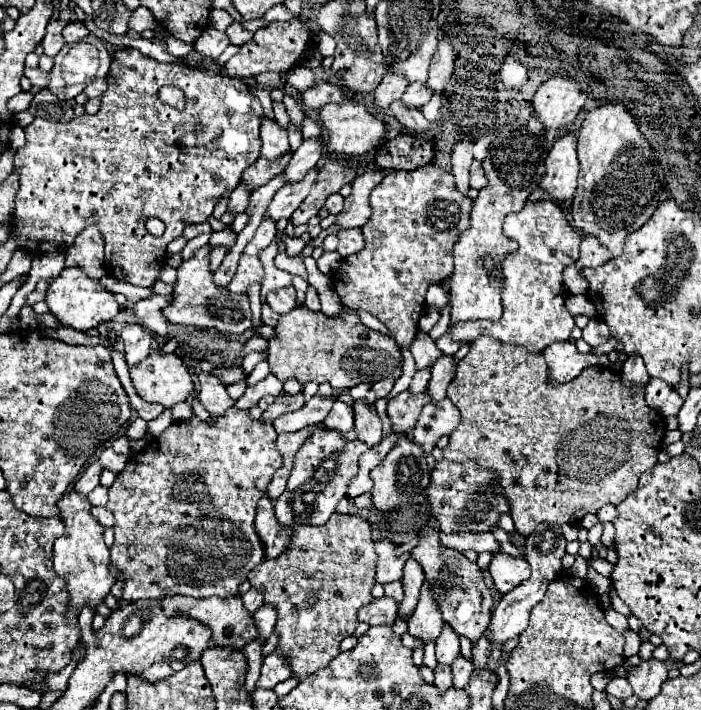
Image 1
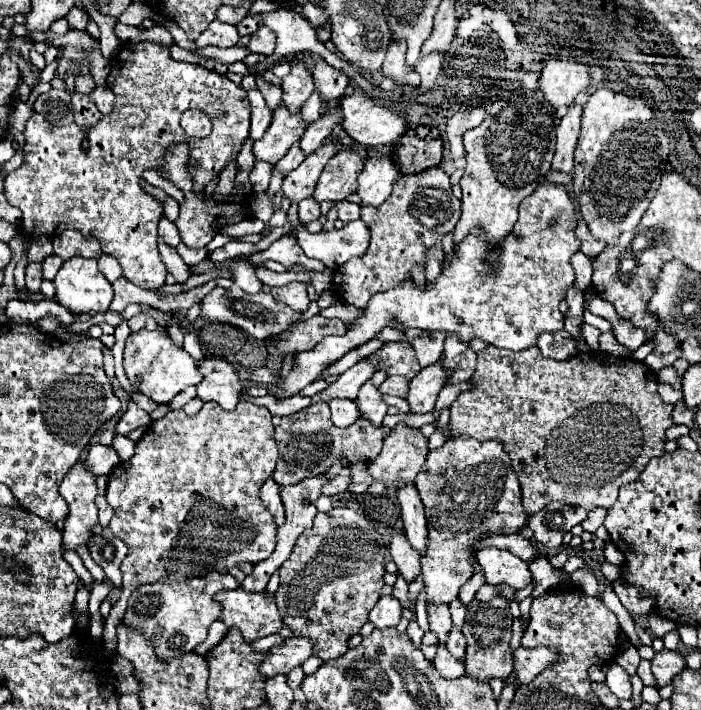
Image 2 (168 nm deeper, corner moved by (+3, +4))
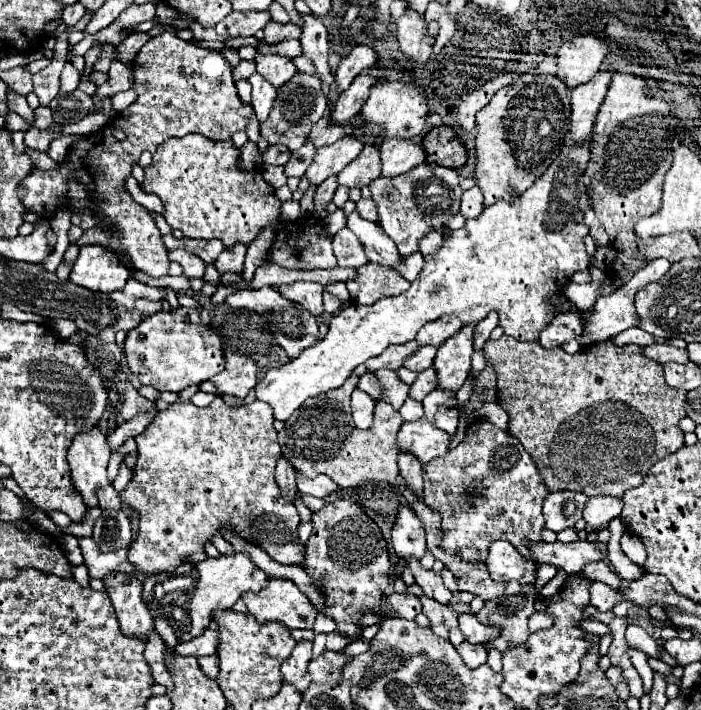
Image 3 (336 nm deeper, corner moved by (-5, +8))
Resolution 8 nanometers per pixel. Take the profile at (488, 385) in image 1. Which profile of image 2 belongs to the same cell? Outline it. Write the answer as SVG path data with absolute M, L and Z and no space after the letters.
M486 346L478 352L472 388L460 392L458 400L450 406L448 440L456 436L500 440L518 476L522 506L528 516L540 512L554 500L584 510L610 508L618 498L620 486L636 480L650 458L664 454L664 432L672 426L672 404L660 400L656 386L656 372L632 358L614 358L604 352L578 352L572 360L558 362L544 358L538 346L520 352Z

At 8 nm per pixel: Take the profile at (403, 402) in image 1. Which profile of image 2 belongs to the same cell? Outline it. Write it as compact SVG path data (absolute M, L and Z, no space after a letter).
M440 362L422 368L418 372L418 376L414 376L408 384L408 396L404 398L410 406L412 414L426 414L432 412L436 396L440 392L440 388L446 382L448 372L442 368Z

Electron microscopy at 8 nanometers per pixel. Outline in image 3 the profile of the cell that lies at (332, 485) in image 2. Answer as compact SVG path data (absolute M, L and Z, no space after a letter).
M296 476L296 488L302 494L312 494L316 498L326 498L332 492L338 490L338 486L328 478L328 476L316 476L316 478L306 478L306 476Z

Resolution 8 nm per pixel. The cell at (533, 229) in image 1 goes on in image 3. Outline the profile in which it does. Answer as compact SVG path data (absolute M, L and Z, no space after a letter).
M564 142L558 158L540 178L536 178L536 182L526 192L522 192L512 202L498 200L492 206L486 206L478 218L466 220L460 230L454 230L444 236L442 246L434 254L424 256L424 268L420 270L408 292L392 298L380 298L376 304L370 306L346 304L338 312L338 316L330 320L328 334L316 346L306 348L298 358L290 360L288 364L270 370L254 386L256 400L270 404L274 410L274 418L284 422L296 408L304 404L304 400L314 398L326 390L340 388L358 364L364 364L368 358L382 354L390 344L406 344L414 340L418 330L426 322L438 320L444 314L454 314L464 324L476 324L484 320L490 312L498 312L498 326L504 330L504 334L524 342L538 340L540 332L554 318L554 306L548 304L548 296L552 296L556 290L564 290L574 272L586 270L590 266L590 258L584 250L584 236L588 234L588 226L584 224L584 212L590 208L590 198L582 180L588 160L588 144Z

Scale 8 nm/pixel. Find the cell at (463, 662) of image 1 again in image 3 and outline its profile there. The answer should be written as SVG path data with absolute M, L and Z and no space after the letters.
M460 614L460 630L464 632L466 640L472 644L484 644L500 636L500 628L482 624L476 614Z

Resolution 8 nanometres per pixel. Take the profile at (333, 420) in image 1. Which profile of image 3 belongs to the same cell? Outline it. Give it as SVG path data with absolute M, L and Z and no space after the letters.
M356 390L352 394L352 418L354 418L356 428L360 428L360 430L370 428L372 414L374 414L374 400L366 392Z

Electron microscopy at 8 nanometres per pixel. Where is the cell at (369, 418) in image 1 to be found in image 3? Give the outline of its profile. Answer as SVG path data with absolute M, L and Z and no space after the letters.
M380 368L380 372L374 372L376 378L380 380L380 386L384 388L384 402L392 404L396 410L402 408L402 404L408 398L408 384L404 384L398 374L390 368Z

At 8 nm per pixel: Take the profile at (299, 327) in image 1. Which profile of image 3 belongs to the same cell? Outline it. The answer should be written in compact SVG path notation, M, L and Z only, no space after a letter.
M422 346L414 356L406 360L404 366L412 372L422 372L434 364L434 356L436 356L436 346Z

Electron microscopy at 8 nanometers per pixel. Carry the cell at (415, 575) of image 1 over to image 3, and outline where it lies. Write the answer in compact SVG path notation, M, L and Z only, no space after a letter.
M404 506L396 514L396 522L392 528L392 546L394 546L394 552L406 560L410 556L422 558L426 552L424 524L408 506Z

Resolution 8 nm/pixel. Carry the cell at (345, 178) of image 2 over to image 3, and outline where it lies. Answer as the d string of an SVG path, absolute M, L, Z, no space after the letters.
M366 144L362 154L338 174L338 184L348 188L354 188L354 186L362 188L362 186L368 186L378 176L380 176L380 150L378 146Z

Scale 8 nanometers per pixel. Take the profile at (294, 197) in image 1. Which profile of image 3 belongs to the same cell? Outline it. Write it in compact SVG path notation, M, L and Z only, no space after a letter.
M346 136L330 146L324 146L316 152L314 162L306 170L306 176L312 184L322 184L328 176L340 174L364 148L364 142L352 136Z

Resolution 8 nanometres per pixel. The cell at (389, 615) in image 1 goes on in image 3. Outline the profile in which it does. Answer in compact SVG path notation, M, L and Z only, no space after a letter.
M390 594L386 602L390 604L390 608L396 616L406 618L406 620L414 620L422 610L420 598L414 594Z

